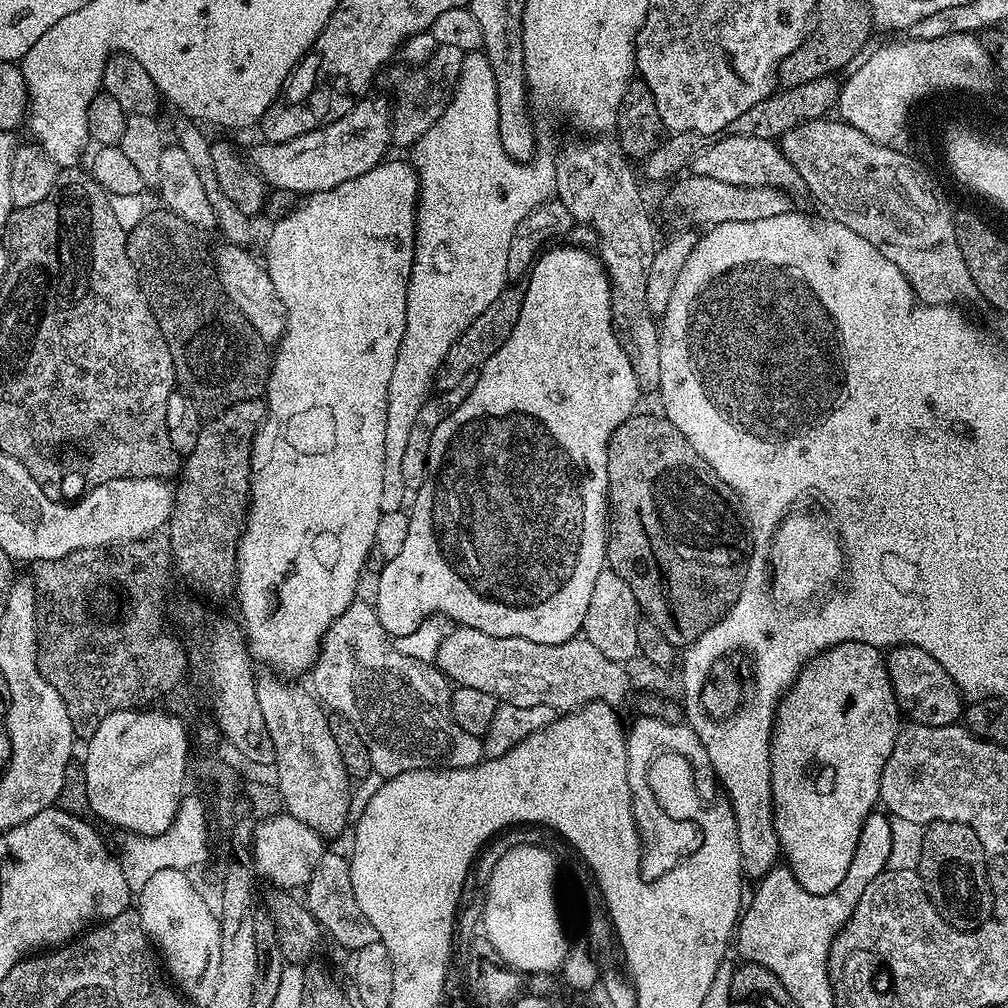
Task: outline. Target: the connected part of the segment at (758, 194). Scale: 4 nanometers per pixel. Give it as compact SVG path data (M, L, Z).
M695 174L677 179L672 186L668 192L669 206L678 215L685 216L690 223L704 224L703 226L722 222L756 222L758 218L774 218L778 214L793 211L794 208L794 204L788 201L791 200L789 193L778 188L730 186L730 182L718 182L718 178L706 178Z

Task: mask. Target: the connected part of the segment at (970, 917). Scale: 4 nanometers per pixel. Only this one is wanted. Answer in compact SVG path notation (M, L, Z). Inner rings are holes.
M945 820L927 825L923 832L918 871L936 912L955 928L979 928L992 916L992 895L988 885L988 860L982 842L978 842L978 834L962 822Z

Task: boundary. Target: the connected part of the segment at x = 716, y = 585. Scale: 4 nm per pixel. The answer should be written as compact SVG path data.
M633 414L629 420L622 422L618 430L612 432L612 437L608 443L608 461L606 470L608 471L608 550L606 553L607 567L620 578L626 578L626 586L634 590L634 598L640 603L641 613L647 619L652 620L662 634L672 644L677 646L687 646L692 644L699 636L706 634L712 625L728 611L728 607L740 597L740 587L744 581L744 569L746 567L746 553L750 548L750 536L746 531L746 513L740 503L739 496L711 466L702 459L686 442L684 435L678 429L665 420L663 415L640 416Z

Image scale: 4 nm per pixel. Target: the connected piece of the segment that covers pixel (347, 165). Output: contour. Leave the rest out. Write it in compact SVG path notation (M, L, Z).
M369 94L333 124L315 128L286 142L260 145L250 155L250 163L260 173L265 185L284 192L325 192L350 178L358 178L374 166L384 163L392 143L392 108L380 96Z

